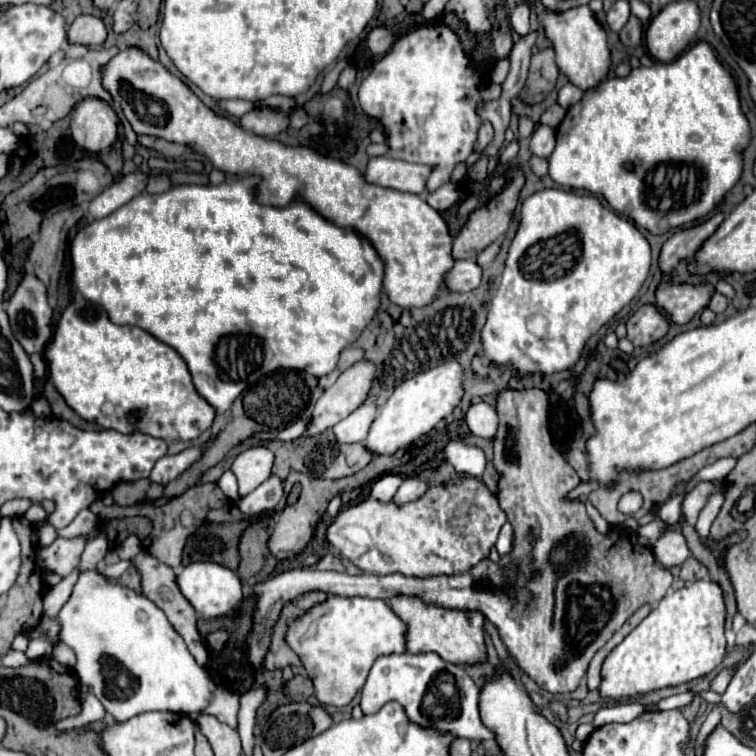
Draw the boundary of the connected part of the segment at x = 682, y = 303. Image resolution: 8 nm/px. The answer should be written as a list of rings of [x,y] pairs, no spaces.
[[[662,285],[656,291],[658,305],[670,315],[678,325],[686,325],[698,311],[702,311],[714,289],[710,285]]]

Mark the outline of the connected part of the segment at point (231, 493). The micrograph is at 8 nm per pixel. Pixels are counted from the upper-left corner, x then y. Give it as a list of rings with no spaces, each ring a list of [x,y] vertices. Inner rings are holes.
[[[226,471],[226,473],[220,477],[220,481],[218,481],[218,487],[222,489],[222,493],[224,493],[228,499],[232,499],[232,501],[238,499],[238,489],[234,489],[234,483],[236,483],[236,477],[234,477],[232,471]]]

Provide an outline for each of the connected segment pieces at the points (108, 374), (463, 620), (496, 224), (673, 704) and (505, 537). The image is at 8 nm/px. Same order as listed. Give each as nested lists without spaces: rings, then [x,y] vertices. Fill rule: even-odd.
[[[80,293],[74,295],[74,301],[62,313],[54,333],[54,341],[46,347],[44,357],[48,361],[50,379],[54,381],[66,403],[82,419],[94,421],[104,429],[114,429],[124,435],[142,431],[164,441],[192,441],[200,437],[206,429],[210,429],[216,419],[216,409],[196,391],[188,365],[176,349],[162,343],[140,327],[112,323],[104,307],[84,299]],[[104,403],[114,405],[112,415],[102,413]]]
[[[394,597],[390,599],[394,613],[408,625],[408,653],[438,653],[444,661],[456,665],[478,665],[488,659],[486,641],[484,641],[484,617],[480,613],[468,611],[450,611],[434,605],[424,605],[418,597]]]
[[[516,173],[510,179],[510,183],[496,197],[492,197],[492,201],[486,207],[476,209],[470,215],[468,223],[460,229],[458,237],[454,239],[454,249],[452,249],[454,259],[476,259],[492,241],[496,241],[498,237],[502,237],[508,231],[510,223],[514,221],[514,209],[518,205],[518,195],[520,195],[520,189],[524,187],[524,181],[526,181],[524,173]]]
[[[693,691],[676,694],[668,698],[662,699],[656,705],[659,710],[673,710],[686,705],[689,705],[695,698]]]
[[[504,523],[502,531],[500,531],[500,537],[498,537],[498,545],[496,545],[496,549],[498,549],[500,557],[508,555],[508,551],[512,549],[512,539],[514,539],[514,531],[512,531],[512,525],[510,525],[510,523]]]

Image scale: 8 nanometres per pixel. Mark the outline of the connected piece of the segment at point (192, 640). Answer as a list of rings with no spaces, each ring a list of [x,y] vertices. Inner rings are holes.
[[[138,553],[132,559],[132,563],[136,565],[136,569],[142,575],[142,595],[146,595],[148,599],[152,599],[166,613],[166,617],[172,623],[172,627],[184,637],[184,641],[186,641],[190,653],[194,655],[196,663],[204,667],[206,661],[208,661],[208,649],[204,649],[204,643],[202,643],[202,637],[200,637],[200,631],[198,631],[198,625],[196,625],[196,611],[188,603],[188,599],[184,599],[184,595],[182,595],[182,591],[180,591],[180,587],[176,583],[176,573],[168,565],[164,565],[162,561],[154,559],[148,553]]]

